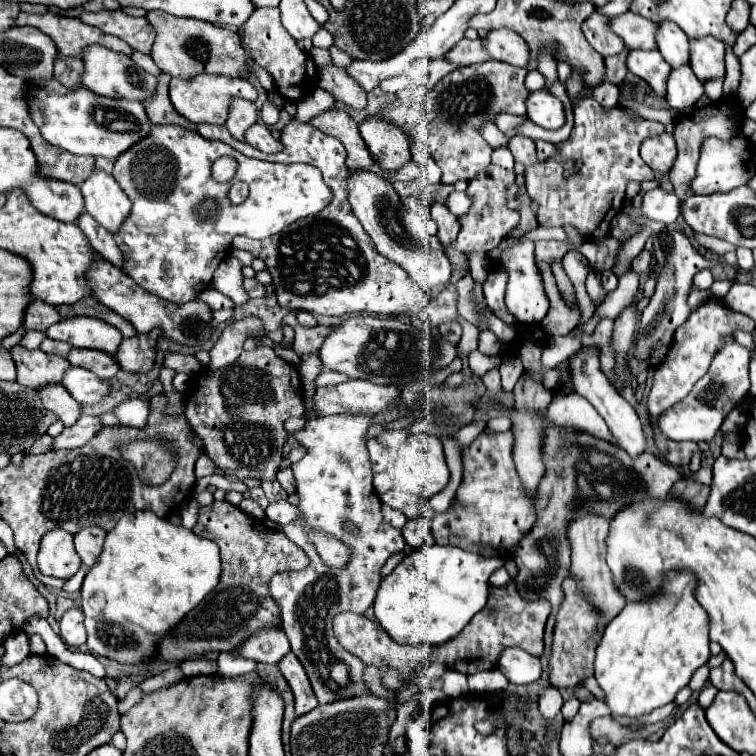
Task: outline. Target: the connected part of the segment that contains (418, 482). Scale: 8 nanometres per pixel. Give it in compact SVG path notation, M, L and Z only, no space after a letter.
M429 433L411 435L403 445L399 445L387 467L387 473L393 477L395 485L409 489L411 493L421 495L425 499L431 499L435 493L439 493L449 481L449 469L445 463L443 447L439 449L439 439Z

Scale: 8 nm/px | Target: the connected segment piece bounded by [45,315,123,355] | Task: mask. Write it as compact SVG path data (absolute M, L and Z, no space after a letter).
M75 317L75 319L61 319L59 323L53 323L45 335L49 339L67 341L73 347L87 347L87 349L99 349L115 355L123 335L119 329L111 327L109 323L103 323L101 319L91 317Z

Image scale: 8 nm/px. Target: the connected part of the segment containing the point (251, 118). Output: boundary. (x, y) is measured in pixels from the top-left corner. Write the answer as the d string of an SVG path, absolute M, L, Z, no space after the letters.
M231 99L231 109L229 109L229 117L227 117L227 129L229 133L243 141L243 133L247 127L251 127L257 121L257 107L255 103L247 101L247 99Z

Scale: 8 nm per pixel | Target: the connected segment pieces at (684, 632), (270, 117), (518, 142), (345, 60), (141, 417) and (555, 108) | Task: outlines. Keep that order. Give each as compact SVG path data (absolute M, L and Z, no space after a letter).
M687 571L669 573L663 585L663 595L653 597L651 601L627 603L623 611L605 627L601 643L597 645L595 657L595 679L605 693L605 703L611 709L613 717L637 719L651 713L657 707L671 703L681 687L685 687L693 673L707 663L709 659L709 631L707 631L707 613L695 601L695 577Z
M269 99L263 103L263 109L261 109L261 119L265 125L275 125L277 119L279 119L279 107L275 103L271 103Z
M521 135L511 137L511 139L509 139L509 149L511 149L513 157L515 157L515 163L521 163L521 165L525 165L525 167L539 163L535 143L533 143L533 139L529 139L529 137L521 137Z
M335 46L330 47L329 49L330 56L332 57L332 63L338 67L345 68L347 65L353 61L349 55L343 53L340 49Z
M129 397L125 401L121 401L115 409L113 415L119 419L121 425L129 425L129 427L143 427L147 423L147 415L149 415L149 403L145 399L139 397Z
M541 89L531 93L525 105L527 105L527 119L531 119L535 125L543 129L551 129L551 131L557 131L563 127L565 123L563 105L549 91Z

